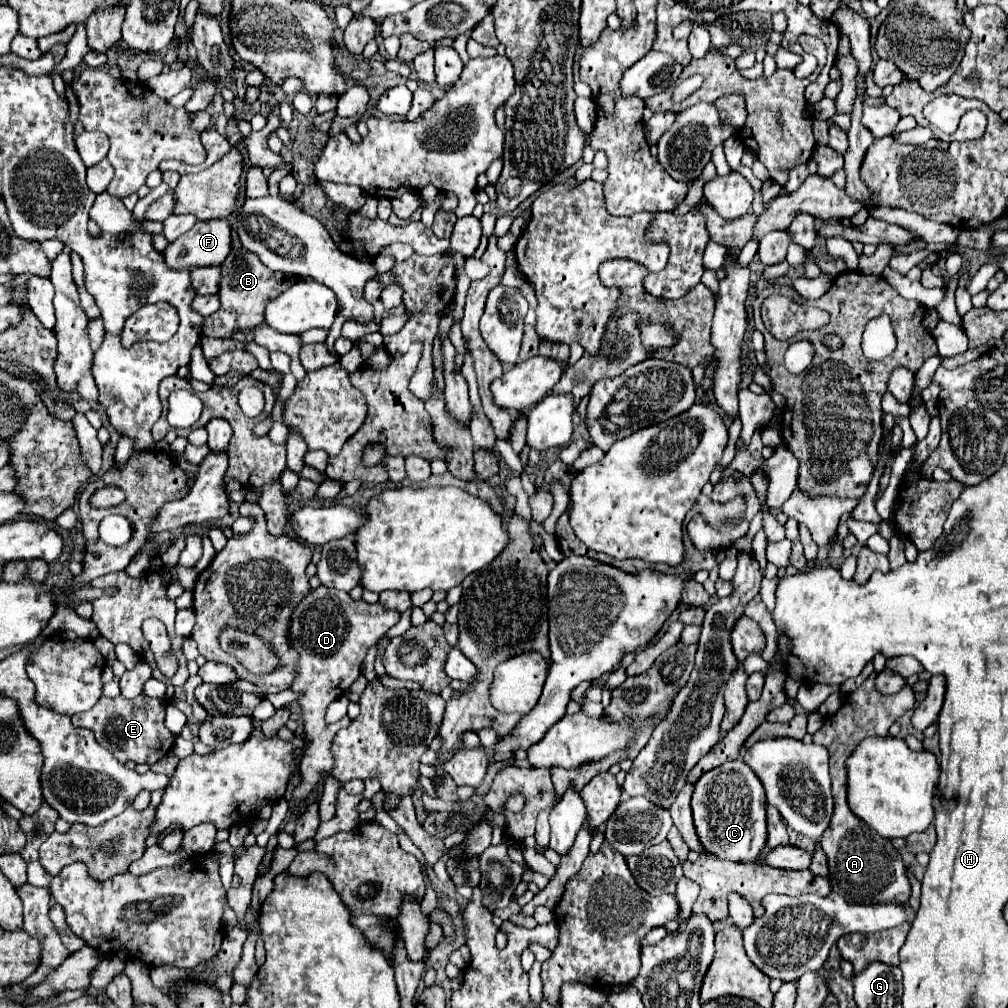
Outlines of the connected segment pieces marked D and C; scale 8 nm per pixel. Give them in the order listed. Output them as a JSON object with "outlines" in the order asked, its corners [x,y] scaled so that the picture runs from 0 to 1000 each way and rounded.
{"outlines":[[[[315,582],[308,586],[304,594],[296,600],[288,618],[288,634],[294,646],[298,648],[298,666],[290,680],[290,686],[300,688],[298,703],[302,711],[302,725],[308,739],[304,739],[302,753],[298,757],[298,777],[290,787],[290,799],[300,797],[313,777],[319,773],[319,767],[329,767],[329,735],[333,727],[327,727],[327,719],[321,715],[325,699],[339,691],[345,682],[353,676],[359,664],[363,646],[397,614],[395,606],[383,604],[377,598],[365,600],[359,594],[349,596],[345,588]]],[[[736,753],[718,757],[690,775],[687,807],[694,838],[702,848],[730,856],[748,856],[754,852],[762,830],[760,787],[750,767]]]]}

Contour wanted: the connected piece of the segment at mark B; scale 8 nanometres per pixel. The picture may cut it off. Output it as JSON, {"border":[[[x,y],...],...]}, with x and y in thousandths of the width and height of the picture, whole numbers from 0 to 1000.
{"border":[[[230,245],[226,257],[220,261],[220,277],[218,277],[218,307],[202,316],[206,334],[230,334],[234,328],[244,328],[262,318],[262,305],[268,297],[280,291],[286,283],[282,283],[282,271],[274,271],[266,267],[254,251],[242,245]]]}

